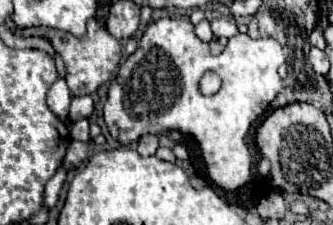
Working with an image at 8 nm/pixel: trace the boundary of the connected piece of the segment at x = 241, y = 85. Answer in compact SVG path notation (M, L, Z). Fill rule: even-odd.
M161 18L147 26L143 38L139 40L137 52L127 58L127 62L119 68L117 78L111 82L109 96L103 108L105 124L107 128L111 126L111 136L121 146L129 146L131 142L137 142L141 136L147 134L165 136L171 130L177 130L185 136L193 136L201 148L209 178L225 190L239 190L253 178L253 156L245 142L247 132L251 124L269 108L269 104L279 94L281 78L277 74L277 68L283 62L285 52L275 38L253 40L249 38L249 34L237 34L229 38L229 44L221 54L213 56L209 44L197 38L195 26L189 18ZM205 70L217 72L223 80L221 90L213 96L203 96L197 88L199 78L205 74Z

